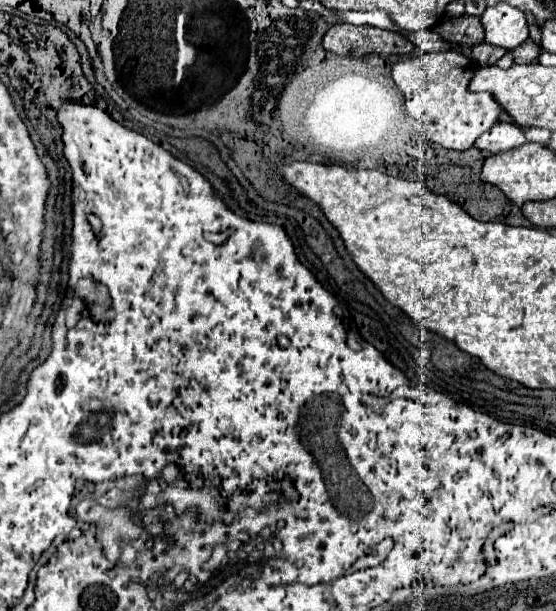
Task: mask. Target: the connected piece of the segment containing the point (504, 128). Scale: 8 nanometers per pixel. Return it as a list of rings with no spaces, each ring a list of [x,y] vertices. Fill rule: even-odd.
[[[497,122],[495,126],[491,126],[491,130],[481,134],[475,142],[475,146],[485,154],[487,152],[489,154],[507,152],[507,150],[513,150],[521,144],[525,144],[523,130],[517,124],[511,124],[511,122]]]

